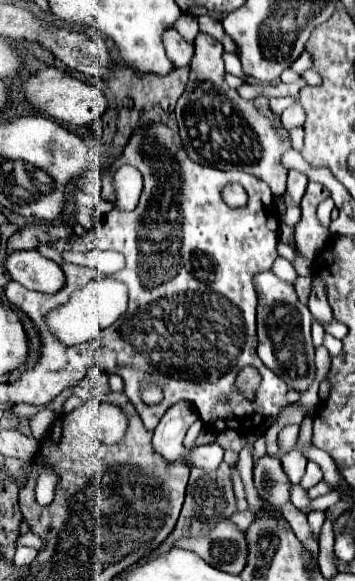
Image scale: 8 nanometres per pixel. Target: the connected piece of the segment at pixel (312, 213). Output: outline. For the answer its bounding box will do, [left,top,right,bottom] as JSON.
[296,182,330,260]

